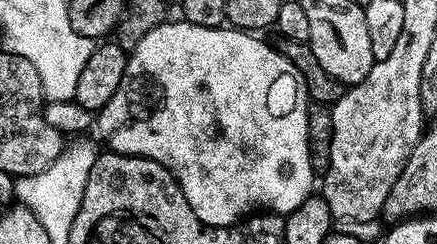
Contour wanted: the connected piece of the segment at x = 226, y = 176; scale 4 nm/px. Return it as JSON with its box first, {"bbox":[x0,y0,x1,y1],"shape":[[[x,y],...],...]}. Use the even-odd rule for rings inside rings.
{"bbox":[96,19,316,227],"shape":[[[167,19],[158,28],[148,31],[134,49],[129,50],[126,62],[126,74],[116,87],[116,95],[108,99],[108,103],[100,110],[96,121],[96,129],[102,132],[106,140],[105,148],[115,153],[127,153],[133,157],[147,157],[160,163],[178,181],[178,186],[184,191],[184,199],[194,211],[196,219],[205,221],[207,225],[225,227],[239,224],[243,215],[253,214],[255,211],[269,211],[285,215],[296,211],[304,199],[312,195],[310,189],[316,180],[316,174],[310,165],[310,140],[308,139],[308,94],[306,80],[300,71],[277,48],[262,42],[261,36],[253,33],[243,33],[240,29],[223,27],[220,29],[197,29],[192,23],[181,19]]]}

